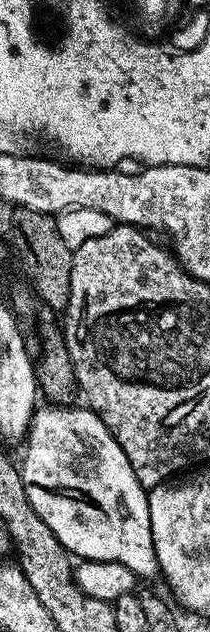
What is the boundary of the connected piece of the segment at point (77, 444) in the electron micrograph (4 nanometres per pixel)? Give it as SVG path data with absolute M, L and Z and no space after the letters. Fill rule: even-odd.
M41 406L29 424L25 457L19 460L27 502L50 527L66 551L81 560L119 562L142 581L158 575L157 555L151 534L151 514L147 490L135 478L135 470L123 454L123 446L88 406Z

